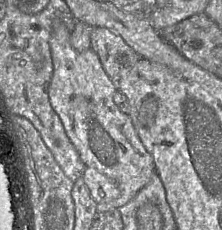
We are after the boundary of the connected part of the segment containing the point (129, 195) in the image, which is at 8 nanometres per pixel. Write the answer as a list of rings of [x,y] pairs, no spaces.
[[[55,19],[49,40],[53,75],[49,85],[49,99],[52,108],[60,117],[67,136],[76,147],[86,167],[93,167],[113,181],[120,190],[116,199],[99,203],[97,212],[107,213],[128,203],[152,178],[156,172],[153,156],[146,150],[130,116],[122,112],[114,102],[117,86],[106,73],[99,56],[91,48],[78,52],[70,43],[72,30],[64,20]]]

